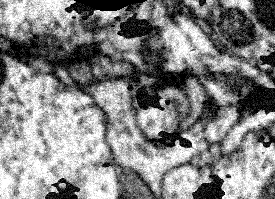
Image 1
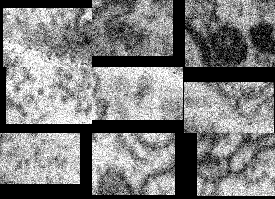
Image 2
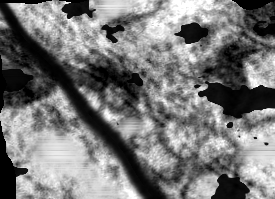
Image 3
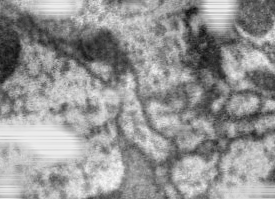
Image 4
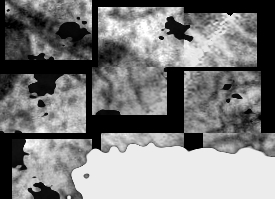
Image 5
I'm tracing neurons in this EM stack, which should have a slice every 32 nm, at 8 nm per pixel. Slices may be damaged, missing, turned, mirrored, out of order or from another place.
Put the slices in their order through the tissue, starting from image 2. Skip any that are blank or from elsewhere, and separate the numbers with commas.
2, 1, 5, 4, 3

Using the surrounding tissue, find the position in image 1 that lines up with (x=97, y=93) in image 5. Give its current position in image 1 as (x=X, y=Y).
(x=97, y=124)

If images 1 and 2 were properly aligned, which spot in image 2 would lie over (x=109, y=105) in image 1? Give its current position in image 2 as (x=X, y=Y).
(x=113, y=91)

